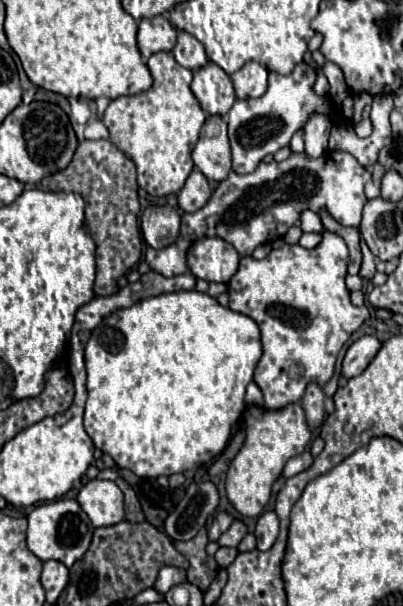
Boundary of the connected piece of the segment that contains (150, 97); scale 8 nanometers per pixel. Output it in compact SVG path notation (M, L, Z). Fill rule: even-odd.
M153 53L147 67L153 75L153 85L143 93L113 99L103 113L103 123L109 129L109 141L133 159L138 187L149 195L163 197L177 193L193 171L191 151L207 115L189 89L193 73L181 67L173 53Z

